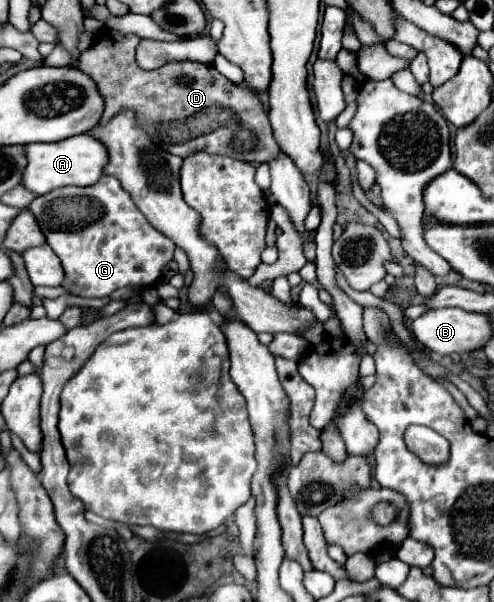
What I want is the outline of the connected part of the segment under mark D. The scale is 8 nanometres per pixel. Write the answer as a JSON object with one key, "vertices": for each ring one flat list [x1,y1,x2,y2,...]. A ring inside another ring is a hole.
{"vertices":[[102,29,94,45,80,55,80,69,98,85,104,97,102,125,120,109,130,107,138,115,140,127,164,151,188,157,198,151,228,155,248,163,270,163,280,149,272,137,268,113,256,93,230,83,216,69,194,61,174,61,154,71,140,69,134,51,140,42,134,34],[266,151,266,155,262,155]]}

